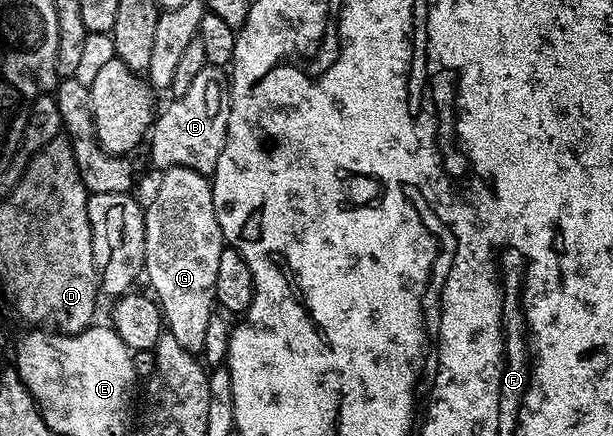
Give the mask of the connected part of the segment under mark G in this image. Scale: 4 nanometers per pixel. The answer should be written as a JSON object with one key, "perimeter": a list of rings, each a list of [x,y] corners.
{"perimeter":[[[172,166],[161,178],[157,198],[146,209],[145,276],[155,290],[168,331],[183,348],[198,355],[206,346],[207,325],[217,306],[215,283],[225,241],[206,175]]]}

